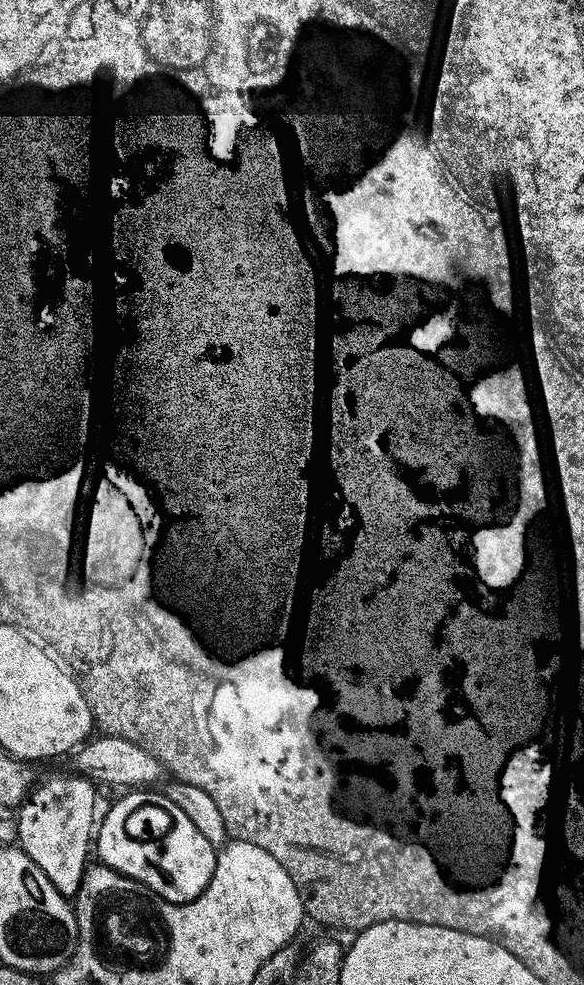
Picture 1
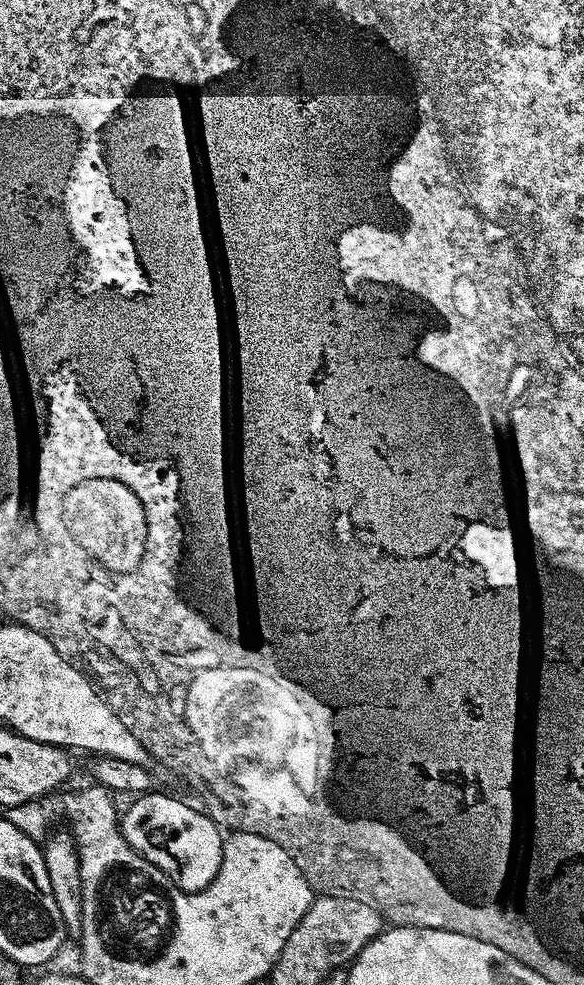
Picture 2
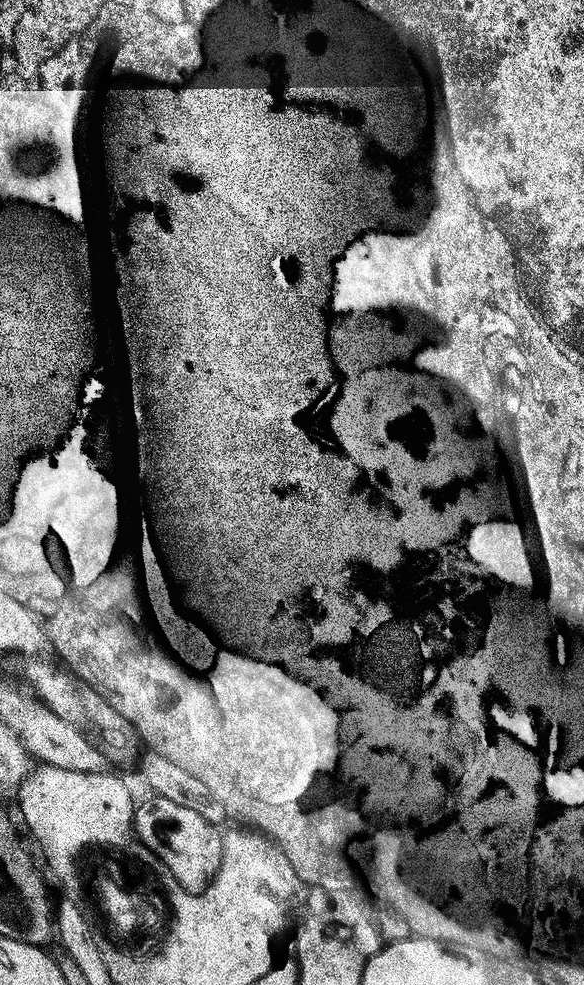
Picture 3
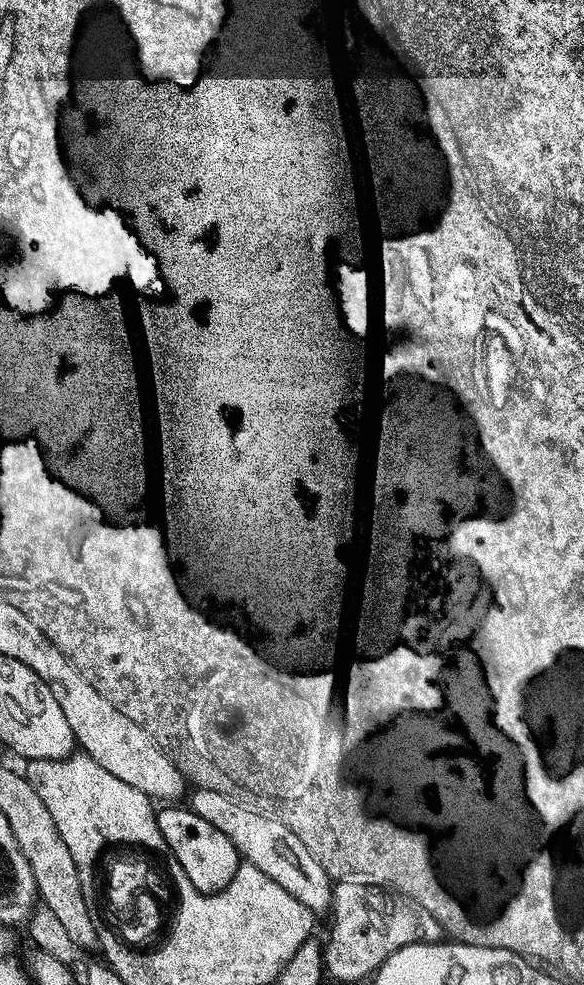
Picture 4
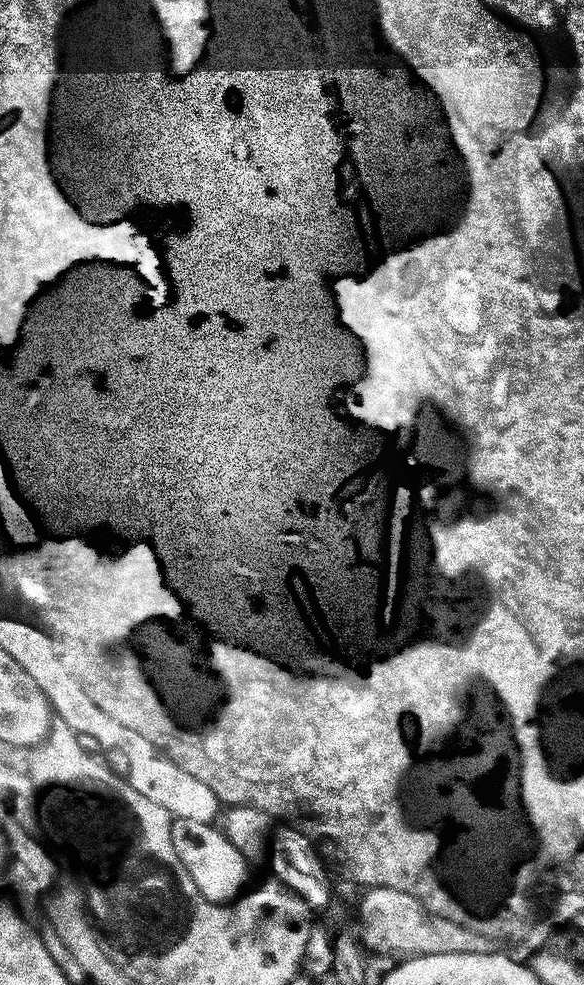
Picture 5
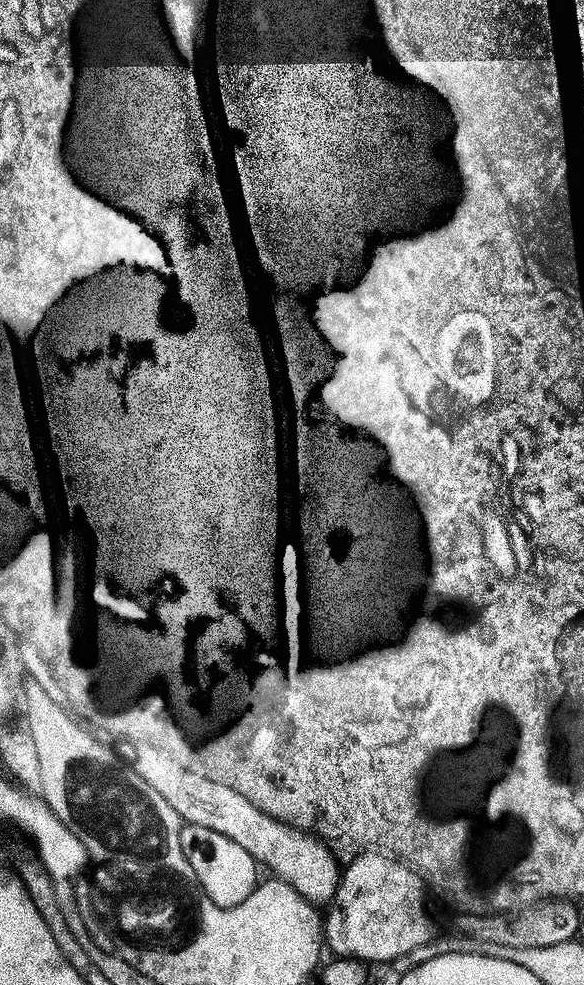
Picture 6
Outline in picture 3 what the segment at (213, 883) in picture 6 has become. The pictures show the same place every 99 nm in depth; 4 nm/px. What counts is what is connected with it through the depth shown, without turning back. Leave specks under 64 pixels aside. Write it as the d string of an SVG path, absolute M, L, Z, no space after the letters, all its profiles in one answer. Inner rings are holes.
M153 795L151 799L152 804L144 804L141 808L139 805L134 812L134 830L138 839L155 852L166 866L170 866L170 870L175 871L183 888L190 892L207 888L224 863L226 840L220 837L221 829L194 814L194 810L186 810L186 806L166 802L166 798L158 795Z

